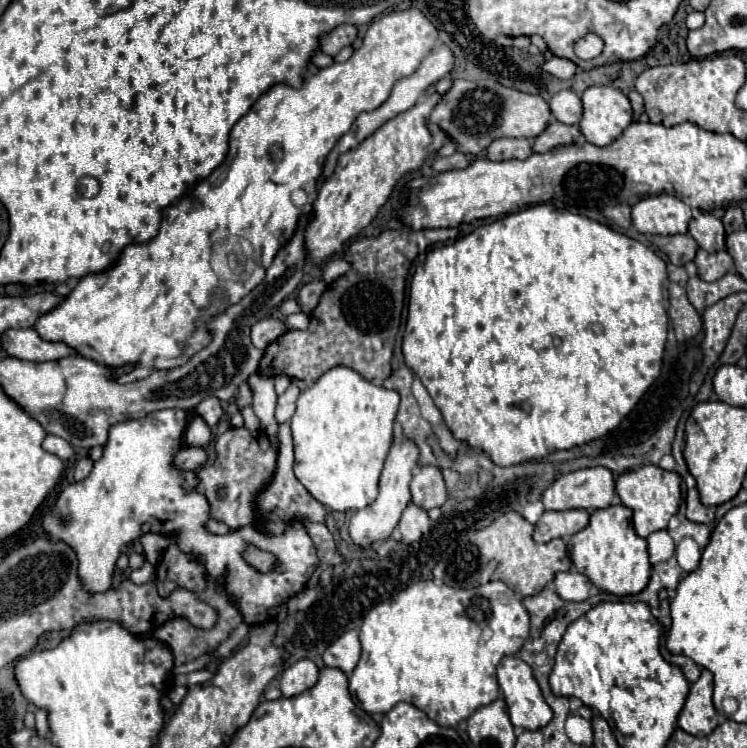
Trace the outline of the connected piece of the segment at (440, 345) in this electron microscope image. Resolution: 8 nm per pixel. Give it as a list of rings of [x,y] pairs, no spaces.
[[[552,203],[530,205],[522,211],[510,213],[504,219],[482,225],[472,233],[460,237],[452,245],[428,251],[426,261],[416,267],[410,283],[408,321],[402,341],[406,365],[420,377],[432,401],[440,409],[444,423],[456,439],[466,441],[470,447],[480,447],[496,465],[516,465],[534,457],[544,457],[558,449],[572,449],[592,439],[600,439],[616,429],[620,421],[636,407],[640,397],[648,391],[661,373],[668,313],[664,309],[662,281],[666,279],[666,263],[646,245],[592,221],[584,215],[574,215],[556,209]]]

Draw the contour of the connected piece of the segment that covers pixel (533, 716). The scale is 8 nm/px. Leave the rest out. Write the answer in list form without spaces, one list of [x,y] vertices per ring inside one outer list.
[[[510,655],[500,661],[498,683],[514,727],[538,729],[550,723],[552,709],[544,701],[530,665],[524,663],[518,655]]]

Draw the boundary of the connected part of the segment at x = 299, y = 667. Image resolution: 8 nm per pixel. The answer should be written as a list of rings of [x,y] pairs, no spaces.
[[[300,659],[282,673],[280,691],[284,697],[294,697],[310,689],[310,685],[316,685],[316,681],[318,681],[318,667],[314,665],[314,661]]]

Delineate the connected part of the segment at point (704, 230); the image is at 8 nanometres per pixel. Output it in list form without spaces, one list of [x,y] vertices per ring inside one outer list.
[[[698,211],[688,225],[688,233],[708,253],[716,253],[716,251],[726,249],[726,234],[724,227],[722,227],[722,221],[716,219],[712,213]]]

